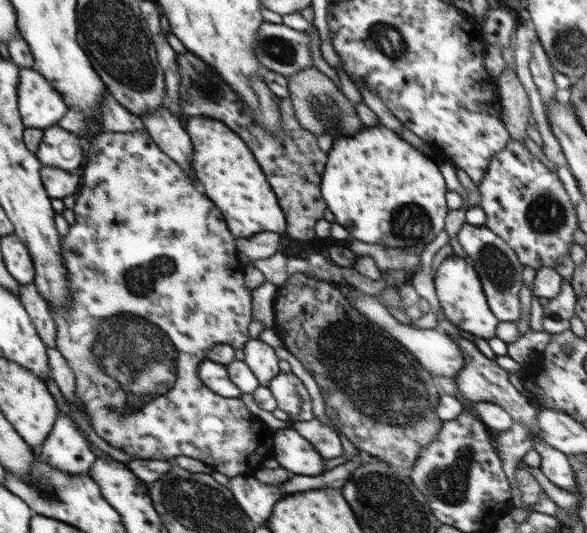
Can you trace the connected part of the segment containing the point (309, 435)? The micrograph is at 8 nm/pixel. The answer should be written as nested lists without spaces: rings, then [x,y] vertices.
[[[318,418],[296,422],[294,428],[312,444],[312,447],[318,451],[323,459],[333,460],[344,453],[337,432]]]

